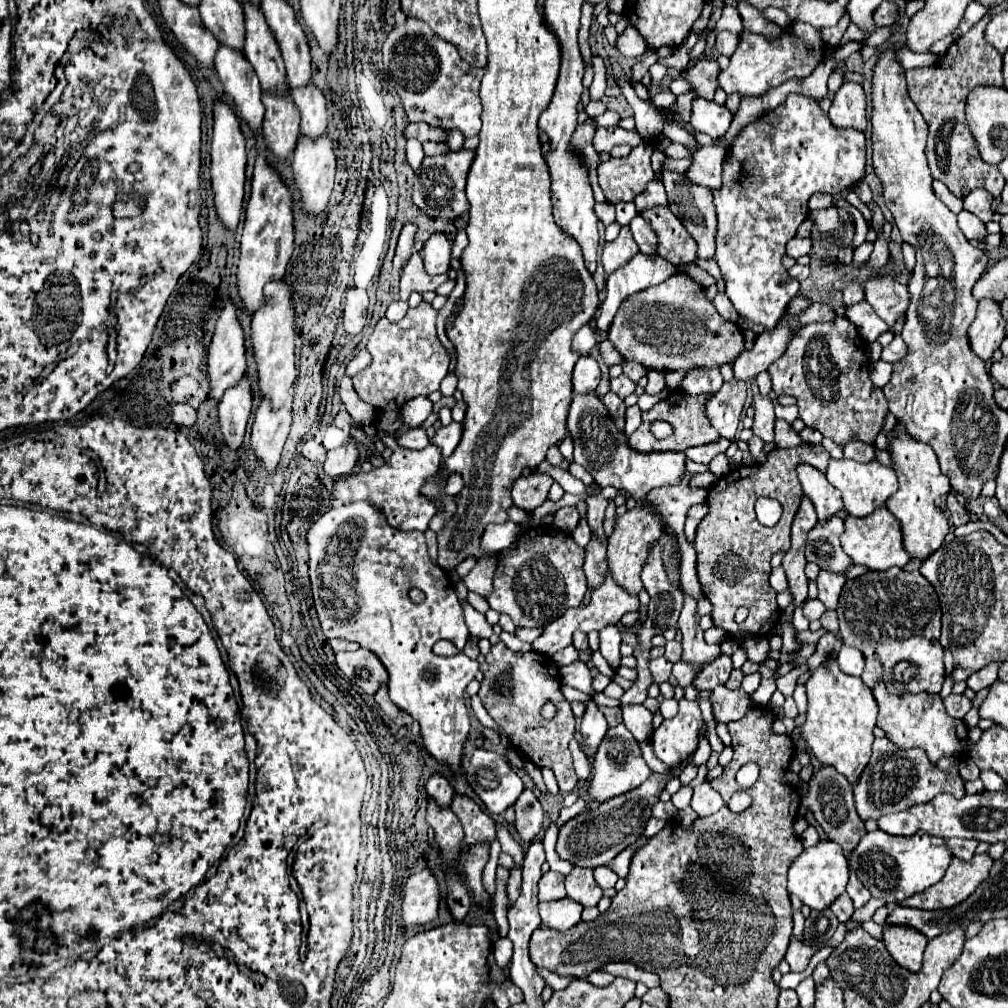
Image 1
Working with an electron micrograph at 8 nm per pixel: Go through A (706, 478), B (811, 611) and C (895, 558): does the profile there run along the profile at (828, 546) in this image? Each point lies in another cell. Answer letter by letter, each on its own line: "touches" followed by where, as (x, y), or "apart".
A: apart
B: apart
C: touches (840, 543)

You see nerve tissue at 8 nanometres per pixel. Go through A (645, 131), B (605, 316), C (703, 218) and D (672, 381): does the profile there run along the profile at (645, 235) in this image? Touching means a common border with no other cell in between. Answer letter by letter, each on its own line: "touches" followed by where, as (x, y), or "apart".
A: apart
B: touches (647, 253)
C: apart
D: apart

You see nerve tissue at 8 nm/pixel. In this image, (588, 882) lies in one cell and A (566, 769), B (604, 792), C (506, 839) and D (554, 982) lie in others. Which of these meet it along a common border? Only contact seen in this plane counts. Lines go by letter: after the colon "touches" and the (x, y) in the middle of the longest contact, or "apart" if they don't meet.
A: apart
B: apart
C: apart
D: apart

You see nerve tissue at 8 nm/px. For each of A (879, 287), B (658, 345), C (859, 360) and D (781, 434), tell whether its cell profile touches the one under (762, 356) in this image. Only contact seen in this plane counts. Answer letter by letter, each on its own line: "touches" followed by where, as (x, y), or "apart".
A: apart
B: touches (737, 355)
C: touches (790, 330)
D: apart

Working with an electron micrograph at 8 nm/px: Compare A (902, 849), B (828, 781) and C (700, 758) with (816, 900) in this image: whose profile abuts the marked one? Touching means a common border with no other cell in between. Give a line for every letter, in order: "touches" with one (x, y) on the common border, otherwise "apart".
A: touches (848, 864)
B: touches (839, 845)
C: apart

